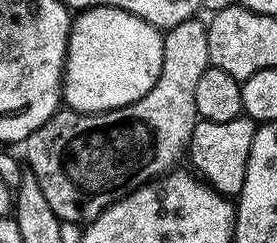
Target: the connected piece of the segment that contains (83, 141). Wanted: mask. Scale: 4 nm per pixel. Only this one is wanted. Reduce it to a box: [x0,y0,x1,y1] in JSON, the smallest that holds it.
[22,16,210,224]

